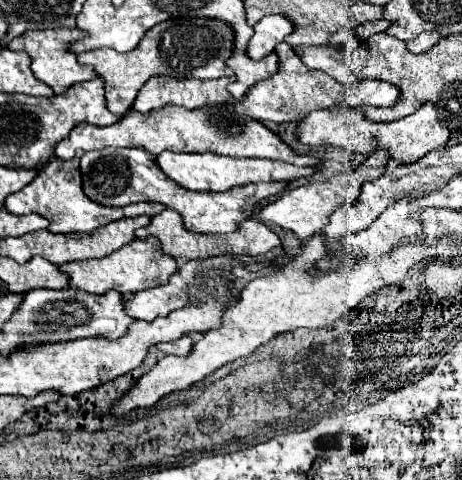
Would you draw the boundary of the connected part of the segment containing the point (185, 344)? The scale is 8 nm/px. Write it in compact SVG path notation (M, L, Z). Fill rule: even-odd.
M183 336L181 340L175 342L163 342L157 344L159 350L163 350L165 354L173 354L173 356L189 356L189 352L193 350L193 340L189 336Z

